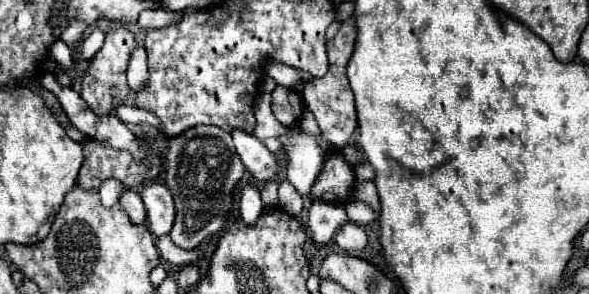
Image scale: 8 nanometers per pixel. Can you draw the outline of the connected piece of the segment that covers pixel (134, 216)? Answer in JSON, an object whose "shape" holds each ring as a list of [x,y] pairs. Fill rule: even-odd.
{"shape":[[[126,190],[126,192],[120,196],[120,204],[122,204],[122,208],[126,210],[128,218],[132,220],[132,224],[144,224],[144,222],[146,222],[146,208],[144,208],[142,198],[140,198],[138,192]]]}

